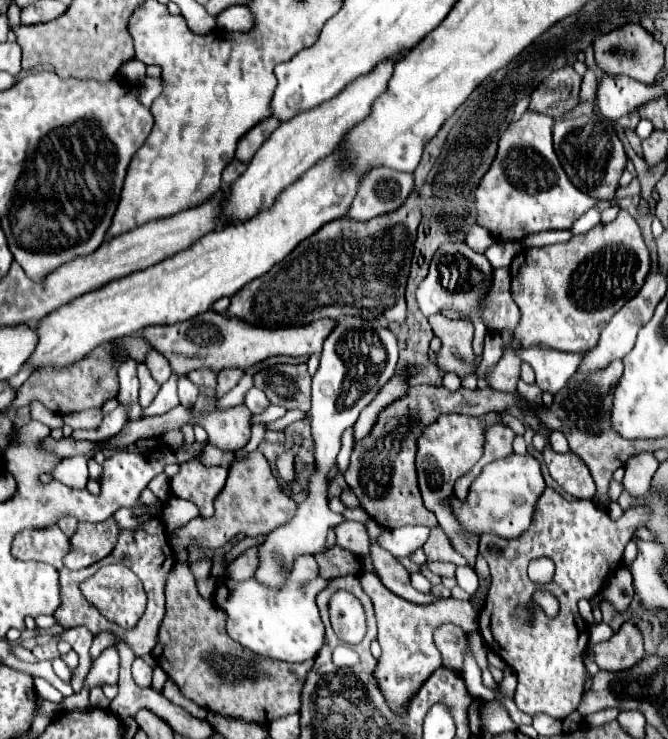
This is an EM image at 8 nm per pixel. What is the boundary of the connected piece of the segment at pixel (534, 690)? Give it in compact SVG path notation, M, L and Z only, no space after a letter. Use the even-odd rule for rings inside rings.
M545 488L527 532L513 540L491 534L479 538L479 552L487 558L493 578L485 606L479 612L479 632L491 634L491 640L485 644L517 674L514 702L521 711L530 716L545 713L563 720L577 710L583 694L583 656L589 644L589 626L579 616L577 600L597 594L611 572L623 566L627 542L649 518L651 508L633 506L619 520L611 520L607 510L593 504L593 500L569 502L553 488ZM539 556L549 556L555 562L555 576L545 586L531 582L527 576L529 560ZM537 590L551 590L559 598L561 610L557 618L547 618L543 610L535 610L535 621L523 621L522 609L533 600L531 596ZM527 636L531 636L531 644L525 644Z

